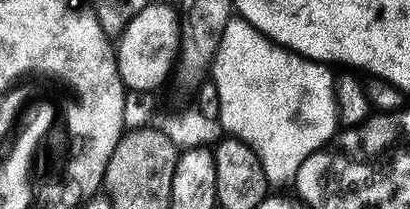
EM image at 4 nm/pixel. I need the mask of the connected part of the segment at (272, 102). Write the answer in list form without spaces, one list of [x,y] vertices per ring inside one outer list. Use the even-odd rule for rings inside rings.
[[[229,18],[210,67],[210,81],[218,88],[219,122],[225,135],[242,140],[254,148],[254,156],[262,160],[262,172],[266,172],[269,187],[295,183],[302,160],[306,160],[306,156],[315,150],[327,146],[336,137],[336,80],[333,71],[328,70],[331,69],[325,63],[304,58],[272,42],[245,18]]]

